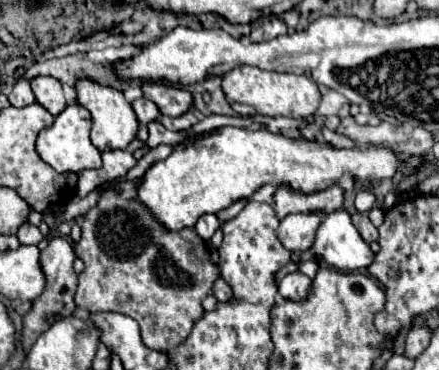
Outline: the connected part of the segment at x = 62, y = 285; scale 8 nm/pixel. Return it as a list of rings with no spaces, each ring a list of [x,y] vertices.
[[[65,237],[51,239],[49,245],[41,251],[41,267],[47,277],[47,289],[43,291],[43,295],[39,299],[33,301],[33,309],[23,317],[23,345],[25,345],[25,349],[29,349],[37,341],[37,337],[49,329],[49,323],[47,323],[49,315],[59,313],[59,315],[69,317],[75,313],[75,301],[73,301],[73,295],[77,289],[77,275],[73,271],[75,257],[77,255],[73,251],[71,241]]]

